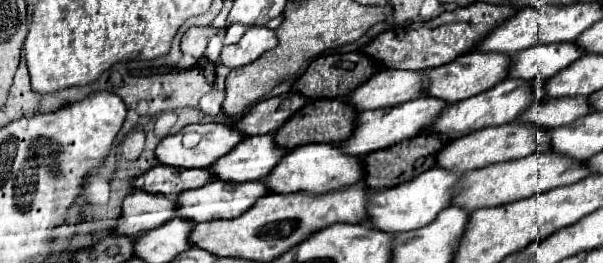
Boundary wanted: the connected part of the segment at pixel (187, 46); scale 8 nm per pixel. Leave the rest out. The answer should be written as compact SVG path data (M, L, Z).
M192 26L192 28L188 28L182 36L182 52L190 54L194 58L202 58L204 52L206 52L208 40L214 34L220 34L220 32L224 32L224 30L212 28L212 26Z

